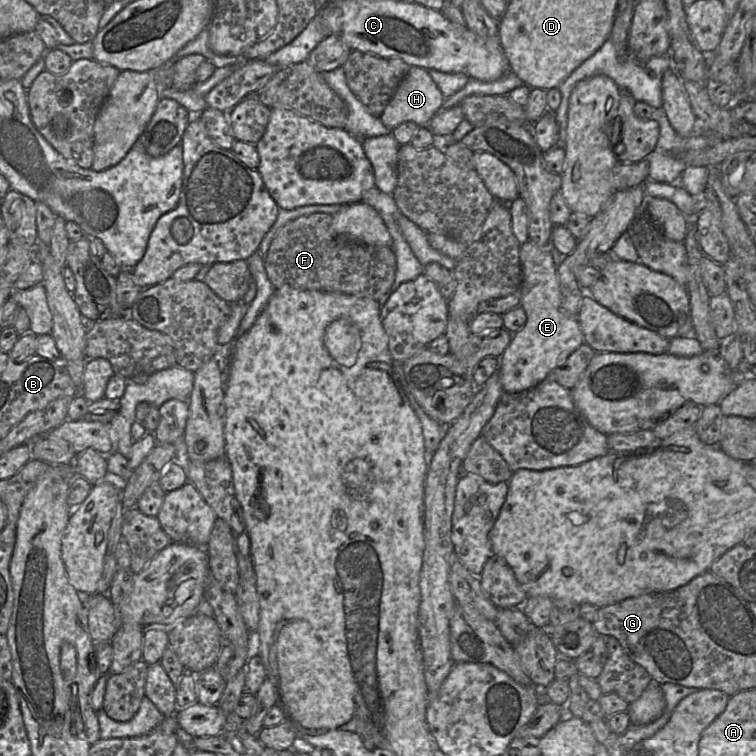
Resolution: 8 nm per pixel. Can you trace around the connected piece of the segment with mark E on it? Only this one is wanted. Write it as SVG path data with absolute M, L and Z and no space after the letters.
M528 239L520 248L520 264L520 306L526 312L527 321L520 331L512 335L510 344L499 358L497 372L506 393L519 393L533 388L584 343L584 335L577 317L568 316L561 309L562 297L557 264L547 245L538 246Z

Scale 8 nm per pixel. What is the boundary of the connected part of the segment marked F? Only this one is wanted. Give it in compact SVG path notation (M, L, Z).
M314 213L290 221L276 233L264 258L265 270L275 289L289 286L300 290L343 293L378 301L395 282L397 263L390 247L369 245L340 237L332 229L332 216Z

